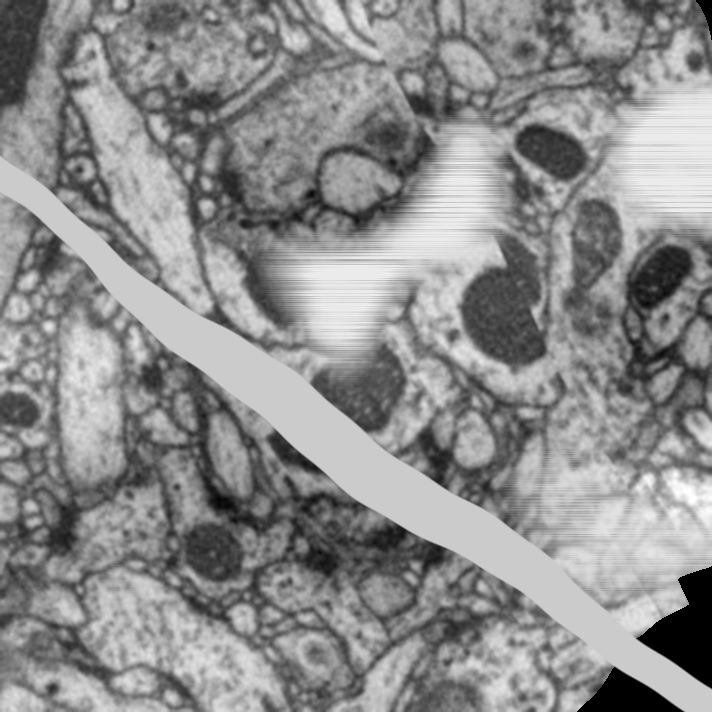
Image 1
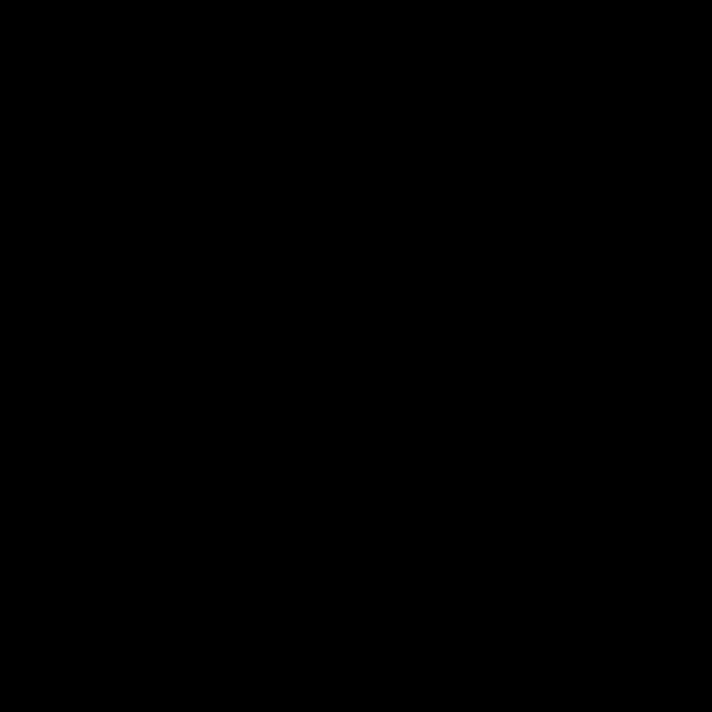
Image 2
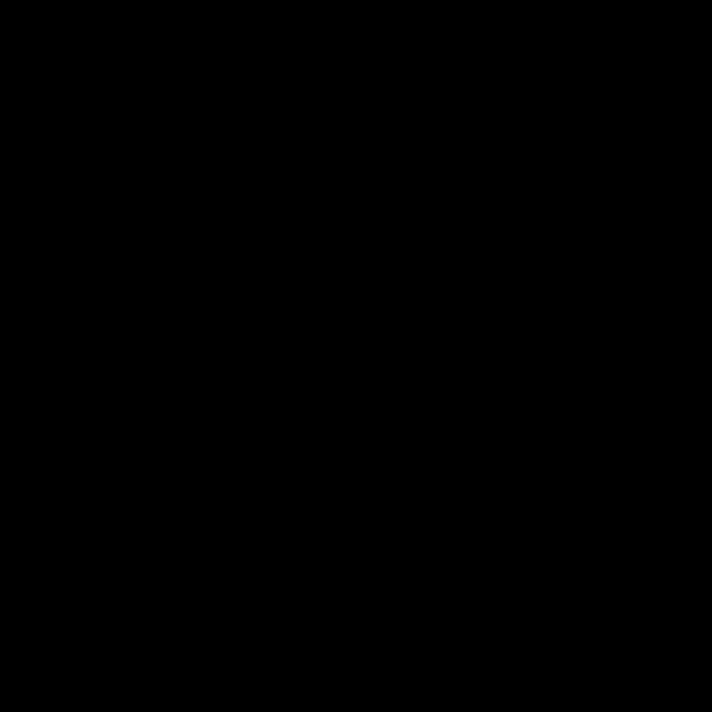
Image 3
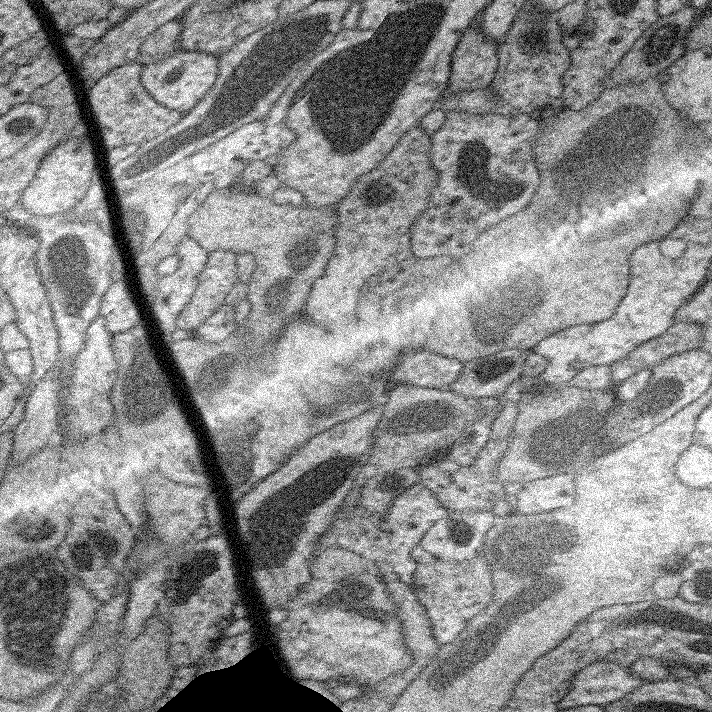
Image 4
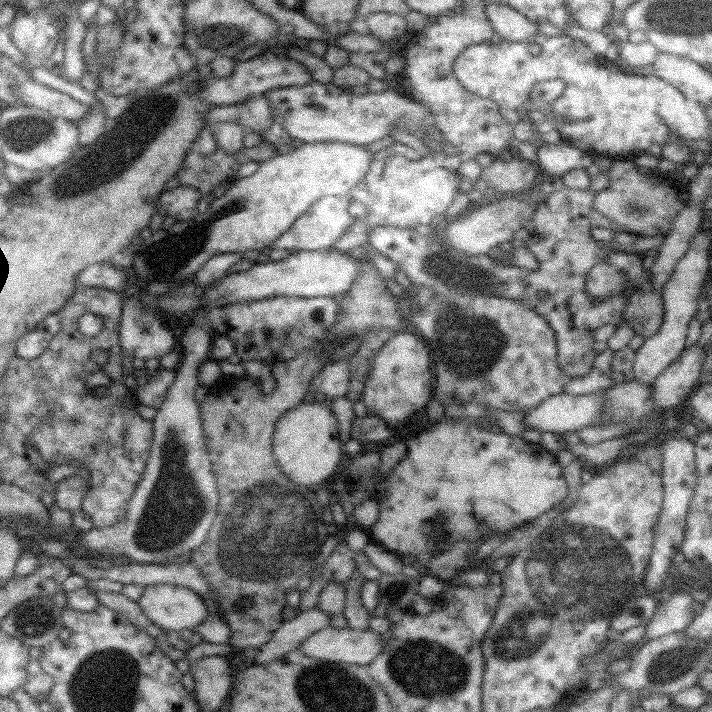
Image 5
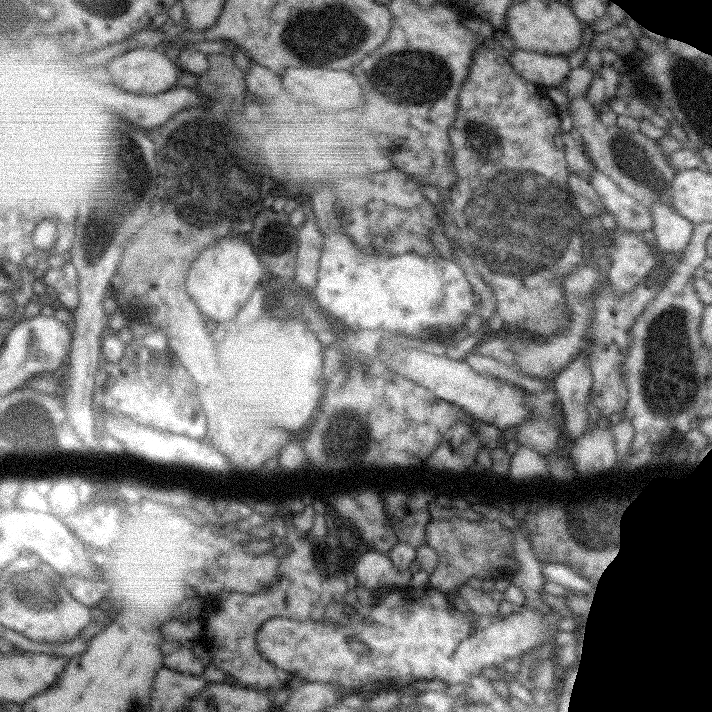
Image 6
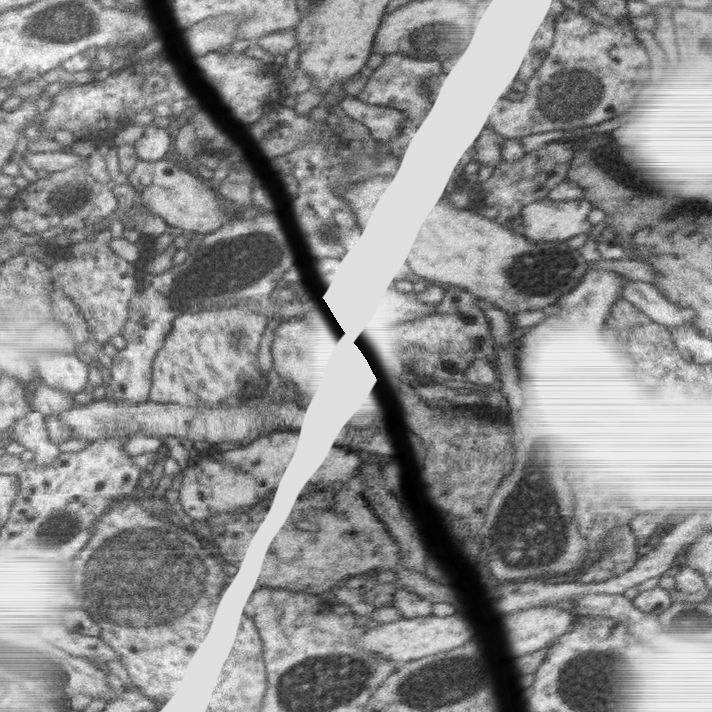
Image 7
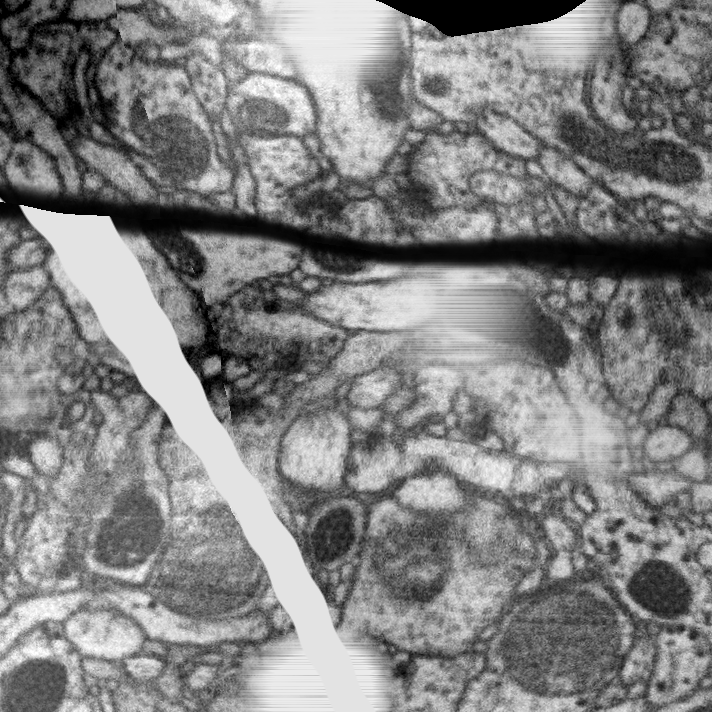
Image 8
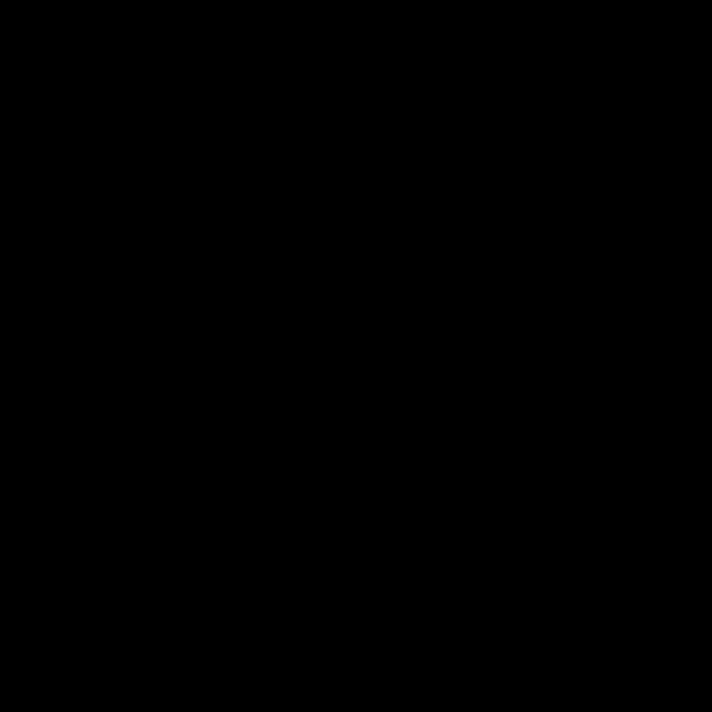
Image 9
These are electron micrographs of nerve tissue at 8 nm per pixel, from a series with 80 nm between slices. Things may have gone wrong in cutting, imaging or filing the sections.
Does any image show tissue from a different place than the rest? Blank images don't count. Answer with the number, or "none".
4

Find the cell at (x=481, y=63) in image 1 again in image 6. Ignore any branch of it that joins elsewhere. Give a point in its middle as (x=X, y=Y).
(x=333, y=89)

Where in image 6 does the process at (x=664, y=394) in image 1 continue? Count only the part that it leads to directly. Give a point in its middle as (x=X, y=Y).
(x=629, y=213)

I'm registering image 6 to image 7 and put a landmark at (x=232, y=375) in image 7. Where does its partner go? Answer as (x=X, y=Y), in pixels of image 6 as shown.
(x=367, y=398)

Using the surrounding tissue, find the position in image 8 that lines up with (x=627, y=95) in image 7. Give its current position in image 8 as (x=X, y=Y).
(x=114, y=117)

